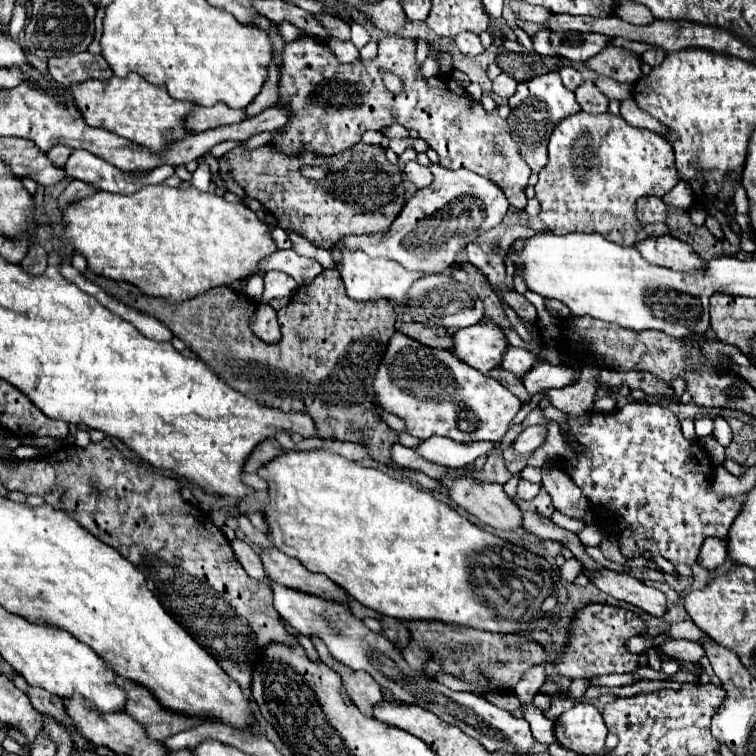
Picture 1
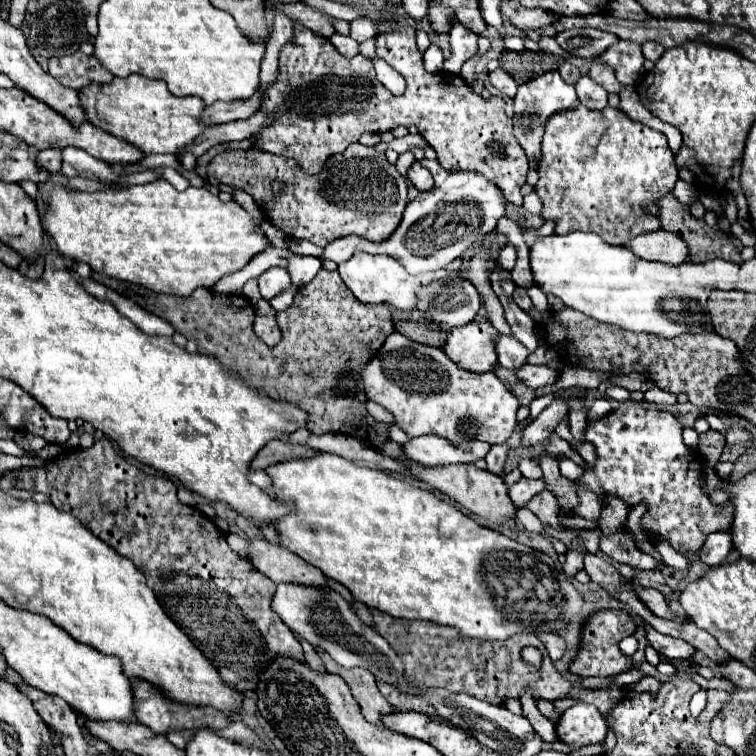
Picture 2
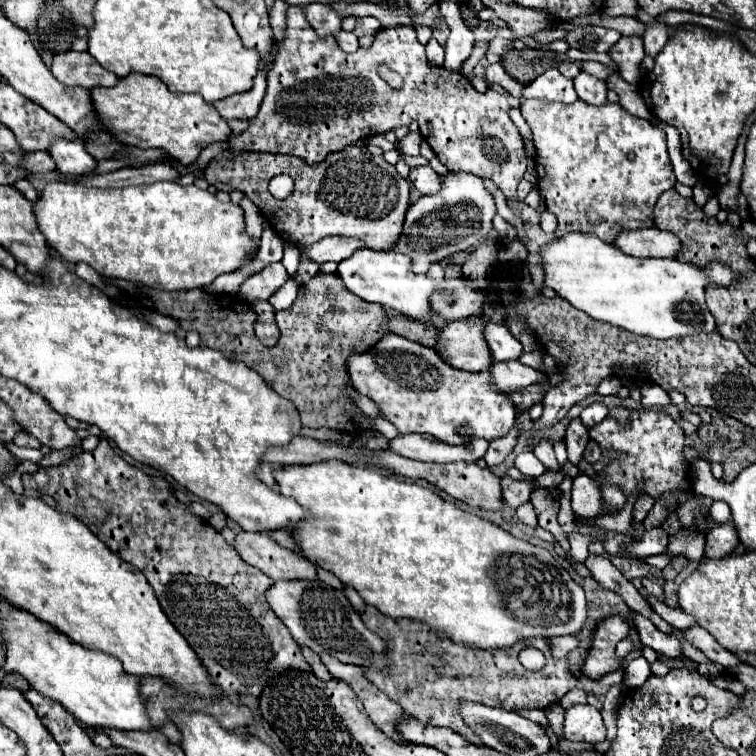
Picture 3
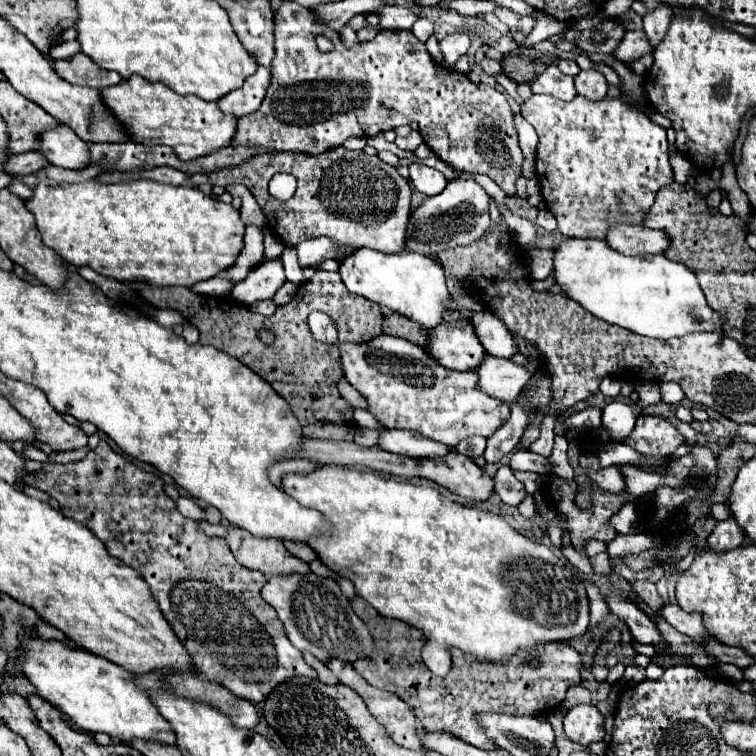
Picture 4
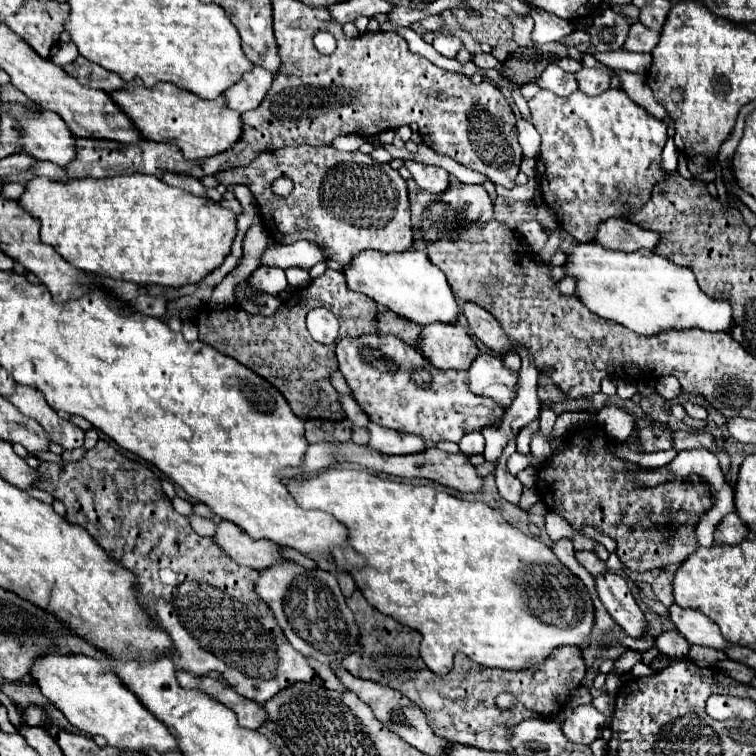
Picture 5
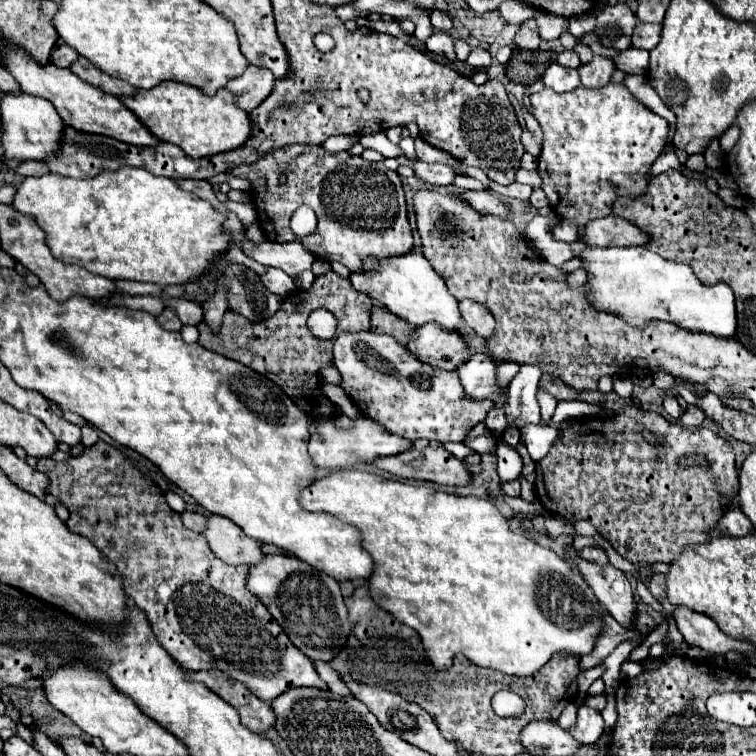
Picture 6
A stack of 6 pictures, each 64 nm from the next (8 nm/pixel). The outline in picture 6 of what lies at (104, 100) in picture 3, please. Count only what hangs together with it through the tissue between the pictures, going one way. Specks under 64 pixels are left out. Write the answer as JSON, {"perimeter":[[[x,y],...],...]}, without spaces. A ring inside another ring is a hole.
{"perimeter":[[[162,82],[150,90],[140,90],[132,98],[122,98],[124,104],[152,130],[162,142],[180,146],[192,158],[214,156],[220,152],[236,150],[252,136],[252,120],[248,112],[236,108],[236,96],[226,88],[220,88],[214,96],[204,94],[196,86],[180,82]]]}

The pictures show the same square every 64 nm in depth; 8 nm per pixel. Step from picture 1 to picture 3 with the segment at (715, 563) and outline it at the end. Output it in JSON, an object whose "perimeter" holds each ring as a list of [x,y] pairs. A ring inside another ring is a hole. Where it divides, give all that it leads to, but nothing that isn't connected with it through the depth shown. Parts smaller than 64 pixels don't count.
{"perimeter":[[[732,522],[718,524],[718,526],[714,526],[706,534],[706,550],[704,550],[704,556],[710,556],[710,558],[728,556],[728,554],[732,554],[732,550],[738,544],[740,544],[740,538],[738,538],[738,532],[736,532],[734,524]]]}

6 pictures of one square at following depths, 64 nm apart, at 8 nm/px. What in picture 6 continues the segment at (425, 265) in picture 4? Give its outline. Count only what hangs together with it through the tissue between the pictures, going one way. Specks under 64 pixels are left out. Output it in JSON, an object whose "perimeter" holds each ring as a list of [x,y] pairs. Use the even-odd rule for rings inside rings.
{"perimeter":[[[408,252],[404,256],[382,260],[380,264],[368,260],[364,264],[364,272],[350,274],[350,282],[358,292],[376,298],[384,308],[388,308],[402,320],[408,320],[408,324],[412,324],[414,328],[424,326],[428,322],[436,322],[446,332],[460,330],[460,312],[456,298],[446,290],[444,280],[436,276],[434,268],[420,252]]]}

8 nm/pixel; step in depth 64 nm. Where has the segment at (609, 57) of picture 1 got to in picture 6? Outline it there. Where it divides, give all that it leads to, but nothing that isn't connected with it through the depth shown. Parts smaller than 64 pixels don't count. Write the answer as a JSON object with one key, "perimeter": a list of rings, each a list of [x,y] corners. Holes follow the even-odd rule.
{"perimeter":[[[640,22],[632,34],[632,46],[652,50],[662,36],[662,24],[644,24]]]}

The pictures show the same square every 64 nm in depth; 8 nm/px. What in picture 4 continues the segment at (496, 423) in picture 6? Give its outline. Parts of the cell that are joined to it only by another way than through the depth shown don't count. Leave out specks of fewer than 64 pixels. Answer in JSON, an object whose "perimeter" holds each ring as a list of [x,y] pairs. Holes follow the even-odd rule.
{"perimeter":[[[486,356],[476,368],[478,388],[492,398],[502,400],[504,404],[516,402],[518,394],[524,390],[530,374],[524,366],[518,366],[510,360]]]}

